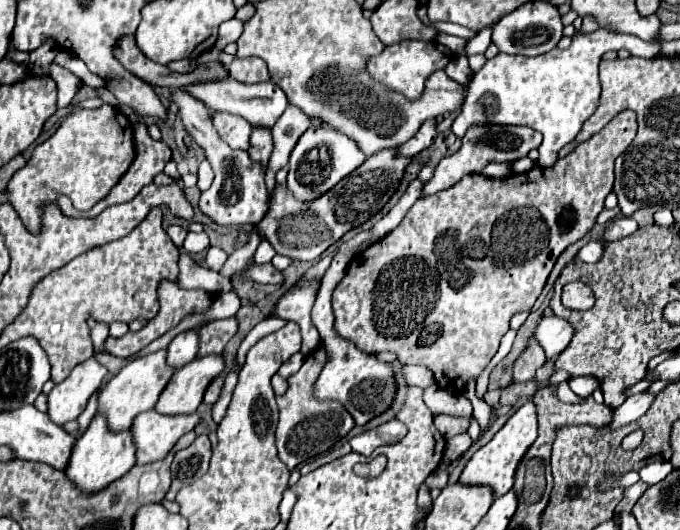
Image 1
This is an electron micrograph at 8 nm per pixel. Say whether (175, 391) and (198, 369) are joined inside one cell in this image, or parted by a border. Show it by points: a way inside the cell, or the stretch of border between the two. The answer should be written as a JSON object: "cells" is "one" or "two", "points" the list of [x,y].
{"cells":"one","points":[[183,380]]}

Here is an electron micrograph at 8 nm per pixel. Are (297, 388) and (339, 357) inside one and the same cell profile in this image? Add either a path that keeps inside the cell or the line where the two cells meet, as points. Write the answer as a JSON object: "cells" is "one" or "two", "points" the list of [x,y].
{"cells":"two","points":[[320,345],[325,346],[329,361],[324,365],[324,369],[321,370],[318,380],[315,380],[314,395],[319,400],[337,400],[342,405]]}

